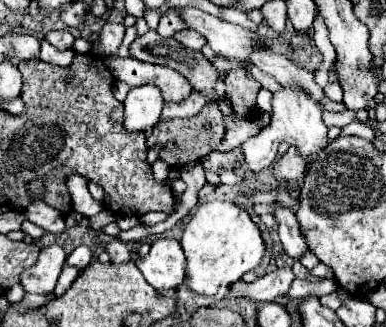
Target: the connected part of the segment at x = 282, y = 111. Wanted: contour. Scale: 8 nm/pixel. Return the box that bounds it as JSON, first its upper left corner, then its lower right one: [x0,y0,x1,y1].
[242,87,330,171]

